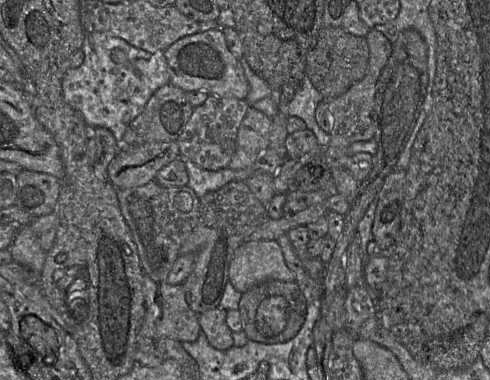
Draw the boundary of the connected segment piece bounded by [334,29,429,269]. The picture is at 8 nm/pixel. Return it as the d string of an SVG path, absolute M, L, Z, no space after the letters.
M415 29L402 31L392 43L391 54L377 81L373 108L374 140L377 152L368 178L360 183L358 196L344 216L344 229L335 245L335 257L342 258L345 269L346 251L357 235L357 226L369 205L376 199L385 177L395 170L404 149L416 127L429 86L428 50L425 41Z

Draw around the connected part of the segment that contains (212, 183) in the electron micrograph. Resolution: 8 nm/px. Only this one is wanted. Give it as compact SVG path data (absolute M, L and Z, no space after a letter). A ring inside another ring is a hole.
M180 155L180 158L185 164L188 183L198 198L203 197L209 192L213 192L224 186L225 184L235 180L235 171L228 168L219 170L206 170L190 161L185 156Z

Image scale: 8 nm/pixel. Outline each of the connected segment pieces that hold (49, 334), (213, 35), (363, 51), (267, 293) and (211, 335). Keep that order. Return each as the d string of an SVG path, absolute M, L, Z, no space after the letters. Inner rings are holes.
M26 315L20 322L20 337L30 347L29 351L20 350L31 364L37 364L37 356L47 364L54 364L58 360L58 339L54 329L34 315Z
M221 28L199 31L184 36L164 50L169 82L185 92L203 91L208 95L226 98L246 98L249 83L237 59L229 50Z
M323 26L316 45L306 56L305 77L325 100L332 100L344 94L365 76L368 60L369 47L364 37L355 36L342 28Z
M268 280L242 293L238 311L243 330L251 341L276 344L293 339L300 331L307 314L307 300L296 282Z
M215 308L199 315L201 331L215 349L224 351L234 346L233 332L226 324L227 310Z

